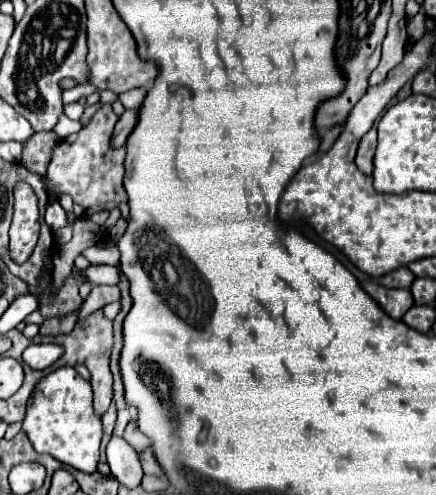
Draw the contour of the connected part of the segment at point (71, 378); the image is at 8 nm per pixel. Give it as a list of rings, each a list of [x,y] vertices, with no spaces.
[[[72,366],[54,370],[38,380],[32,392],[32,400],[26,406],[22,430],[28,434],[38,454],[50,454],[58,462],[80,472],[96,470],[100,458],[102,422],[92,408],[90,384]]]

